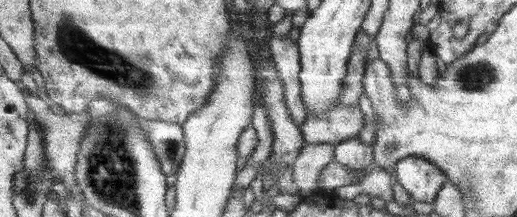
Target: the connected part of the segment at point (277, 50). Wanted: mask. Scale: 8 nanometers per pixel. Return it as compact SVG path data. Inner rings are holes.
M271 31L268 34L270 35L271 55L277 65L282 81L285 83L287 106L298 127L301 127L310 113L301 94L301 51L297 44L296 32L291 31L285 36L271 36Z

